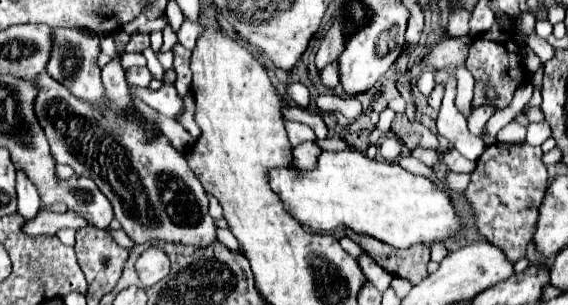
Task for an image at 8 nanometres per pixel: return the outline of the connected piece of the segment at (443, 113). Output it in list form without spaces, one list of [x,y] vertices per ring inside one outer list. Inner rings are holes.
[[[436,71],[434,77],[436,77],[436,83],[446,85],[446,93],[444,93],[444,99],[438,111],[438,119],[436,119],[438,133],[442,133],[463,157],[470,161],[478,161],[486,145],[480,137],[468,131],[466,117],[454,105],[456,75],[448,71]]]

